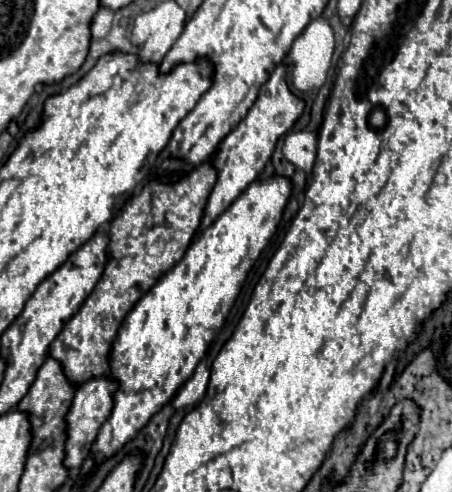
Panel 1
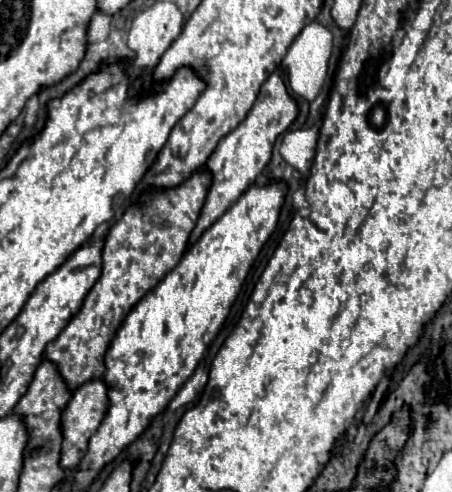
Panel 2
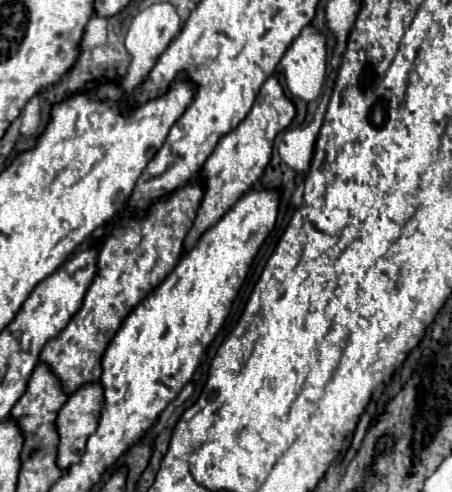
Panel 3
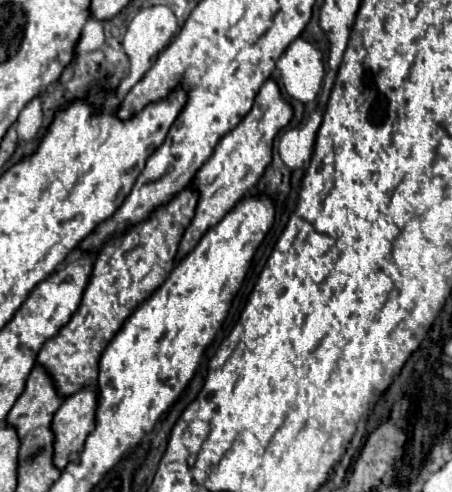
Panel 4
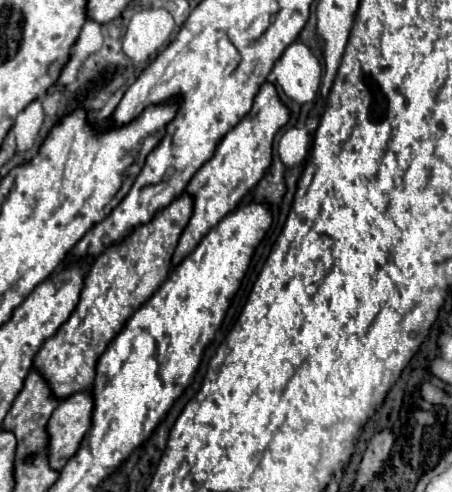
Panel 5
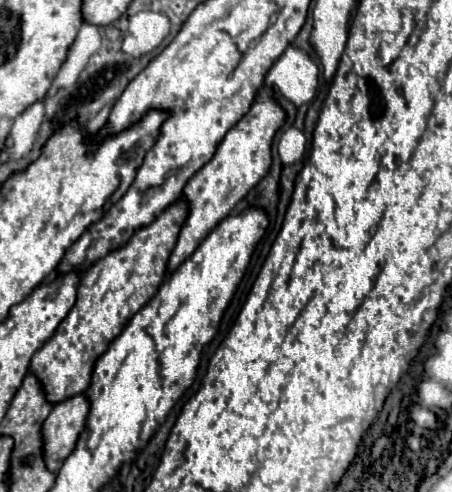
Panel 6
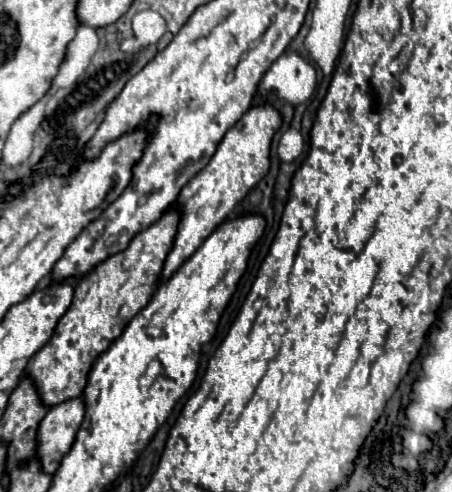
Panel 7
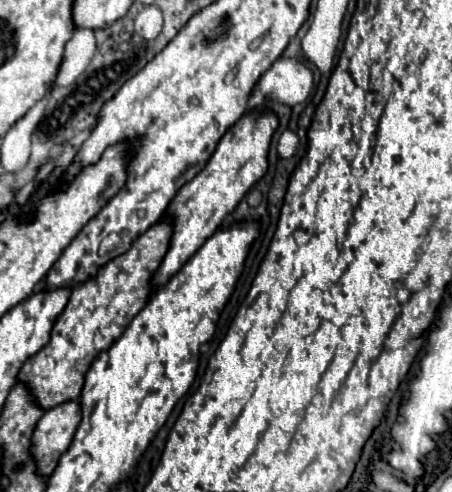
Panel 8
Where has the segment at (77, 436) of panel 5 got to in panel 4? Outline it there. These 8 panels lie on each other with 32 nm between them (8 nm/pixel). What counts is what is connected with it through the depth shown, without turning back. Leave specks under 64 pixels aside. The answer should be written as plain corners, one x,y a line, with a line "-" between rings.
84,388
62,400
60,408
52,418
54,432
54,466
64,470
64,466
76,460
86,436
94,428
98,394
94,388

